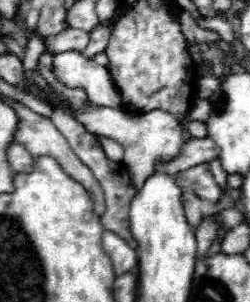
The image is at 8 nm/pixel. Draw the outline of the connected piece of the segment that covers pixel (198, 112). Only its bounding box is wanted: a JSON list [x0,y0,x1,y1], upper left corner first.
[190,99,210,121]

